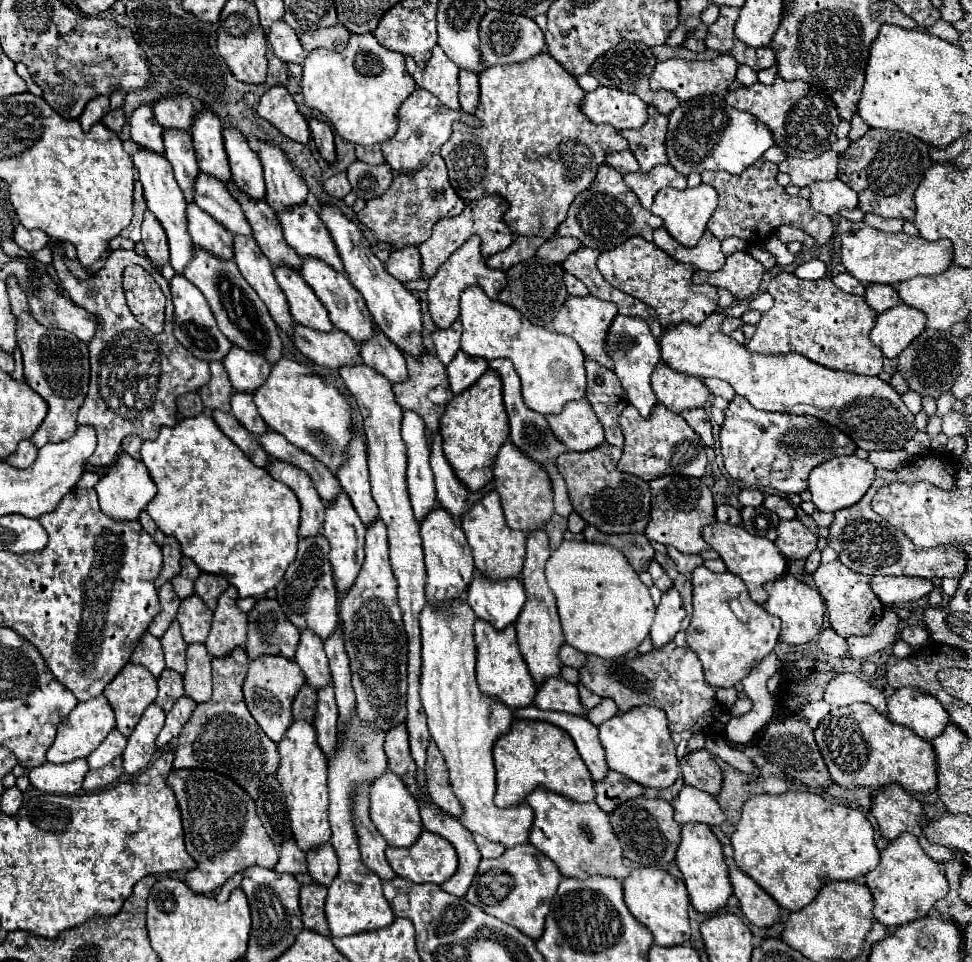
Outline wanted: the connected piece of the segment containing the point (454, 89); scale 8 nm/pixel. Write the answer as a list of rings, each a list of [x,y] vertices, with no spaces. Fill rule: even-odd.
[[[439,46],[433,48],[433,56],[423,70],[415,64],[411,56],[407,56],[405,62],[409,74],[413,76],[419,88],[425,88],[431,94],[435,94],[443,106],[451,110],[459,110],[459,80],[457,80],[459,68],[451,64],[447,54]]]

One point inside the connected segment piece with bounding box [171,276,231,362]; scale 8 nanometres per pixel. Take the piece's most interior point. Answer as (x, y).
(195, 327)

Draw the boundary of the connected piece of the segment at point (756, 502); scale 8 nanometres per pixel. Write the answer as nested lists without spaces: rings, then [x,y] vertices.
[[[747,488],[747,490],[741,490],[739,502],[743,506],[761,506],[763,504],[763,494],[759,490],[755,490],[755,488]]]

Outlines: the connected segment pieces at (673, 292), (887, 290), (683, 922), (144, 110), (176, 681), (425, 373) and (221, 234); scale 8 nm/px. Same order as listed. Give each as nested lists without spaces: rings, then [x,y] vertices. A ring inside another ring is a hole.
[[[633,236],[625,240],[621,246],[603,252],[597,260],[597,268],[609,284],[651,306],[657,312],[663,328],[675,326],[683,320],[697,326],[717,308],[719,296],[715,286],[695,286],[691,282],[693,266],[671,260],[671,256],[667,256],[661,248],[657,248],[653,242],[643,240],[641,236]]]
[[[871,284],[871,286],[867,286],[867,290],[865,290],[865,302],[877,314],[881,314],[881,312],[885,312],[885,310],[901,304],[897,290],[893,286],[885,286],[885,284]]]
[[[637,868],[623,880],[623,894],[629,912],[635,920],[653,932],[657,946],[679,946],[691,938],[687,918],[689,896],[683,880],[671,876],[661,868]]]
[[[139,106],[129,116],[129,126],[131,126],[131,140],[137,146],[163,154],[163,128],[157,124],[151,108]]]
[[[169,668],[157,678],[159,682],[159,696],[155,698],[155,704],[169,712],[173,708],[173,704],[177,702],[177,698],[181,698],[185,692],[183,692],[183,678],[181,674],[177,672],[171,672]]]
[[[427,354],[419,360],[413,360],[413,356],[407,356],[407,368],[409,368],[409,380],[403,384],[395,384],[395,400],[401,408],[417,412],[427,428],[427,440],[431,444],[431,436],[439,430],[439,418],[445,412],[445,404],[453,398],[453,392],[449,390],[447,372],[445,366],[433,356]],[[435,388],[443,388],[447,394],[447,400],[443,404],[437,404],[429,398],[429,392]]]
[[[195,202],[187,204],[187,220],[189,234],[197,248],[215,254],[215,258],[221,260],[233,258],[233,234],[221,228],[221,224],[203,212]]]

